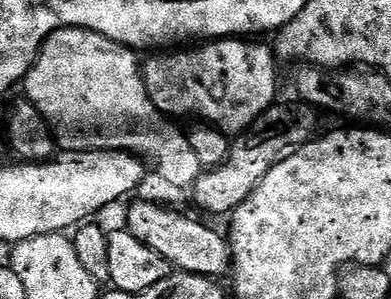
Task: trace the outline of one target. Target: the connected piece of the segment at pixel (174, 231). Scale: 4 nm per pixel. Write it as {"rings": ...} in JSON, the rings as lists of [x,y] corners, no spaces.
{"rings":[[[132,202],[128,203],[129,211],[125,214],[124,222],[129,234],[135,236],[139,244],[147,244],[151,252],[159,252],[159,256],[169,261],[170,267],[214,280],[221,280],[225,273],[230,273],[229,239],[222,231],[220,234],[199,222],[188,222],[153,202]]]}

